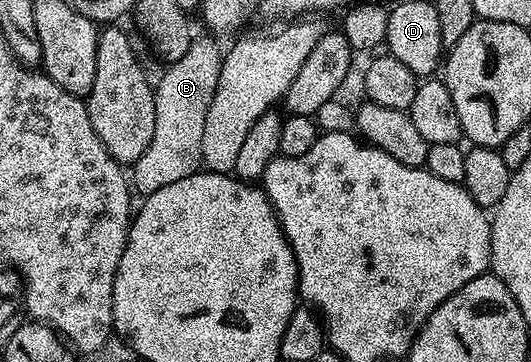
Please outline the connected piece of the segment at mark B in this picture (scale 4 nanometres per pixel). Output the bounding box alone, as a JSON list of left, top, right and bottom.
[131,35,223,195]

